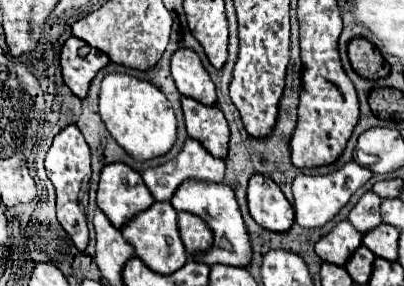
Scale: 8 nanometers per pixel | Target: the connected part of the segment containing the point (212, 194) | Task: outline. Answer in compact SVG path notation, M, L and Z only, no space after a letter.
M183 181L181 187L177 189L177 193L171 199L171 205L177 211L189 211L199 215L201 219L207 221L207 225L213 229L213 247L193 255L191 259L213 265L213 263L223 263L223 265L235 265L235 267L247 267L249 265L249 253L251 253L251 245L249 245L249 235L235 199L233 189L229 189L229 185L225 183L209 183L209 181Z

